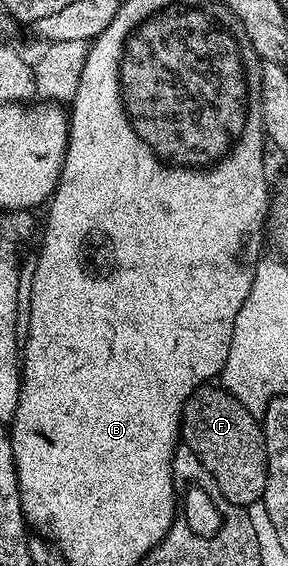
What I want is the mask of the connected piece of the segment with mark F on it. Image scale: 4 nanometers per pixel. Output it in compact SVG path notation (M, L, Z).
M207 383L182 408L181 438L213 477L218 493L233 505L257 504L267 486L266 440L259 418L220 385Z

